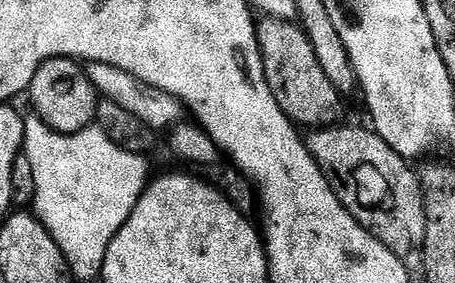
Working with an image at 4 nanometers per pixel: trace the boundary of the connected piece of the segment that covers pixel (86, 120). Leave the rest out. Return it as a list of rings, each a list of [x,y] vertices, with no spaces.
[[[59,56],[48,60],[40,67],[38,74],[34,74],[27,95],[32,96],[35,115],[40,117],[46,126],[62,134],[74,134],[84,128],[93,127],[96,119],[96,107],[101,97],[96,95],[96,88],[90,82],[85,65],[75,59]]]

